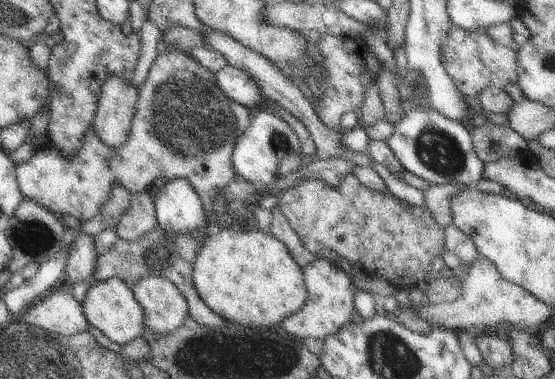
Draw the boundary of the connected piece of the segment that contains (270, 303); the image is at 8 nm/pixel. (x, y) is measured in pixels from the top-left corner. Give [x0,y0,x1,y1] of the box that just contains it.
[192,226,307,327]

